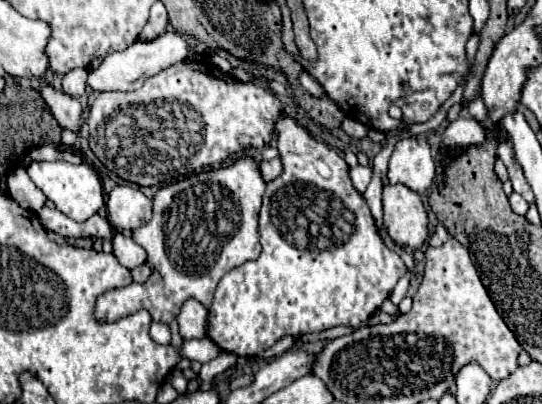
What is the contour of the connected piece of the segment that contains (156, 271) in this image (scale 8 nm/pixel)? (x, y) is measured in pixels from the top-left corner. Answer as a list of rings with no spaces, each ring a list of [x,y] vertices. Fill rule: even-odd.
[[[250,157],[232,163],[230,167],[222,167],[218,171],[204,171],[188,175],[184,181],[174,185],[166,185],[154,193],[154,215],[152,219],[132,231],[132,241],[144,247],[148,253],[146,265],[150,267],[150,277],[146,283],[130,283],[122,289],[114,289],[102,295],[96,301],[96,319],[100,321],[116,321],[140,309],[146,309],[152,315],[152,321],[160,321],[170,325],[182,303],[186,299],[196,299],[204,307],[210,307],[214,289],[218,281],[230,269],[256,259],[260,255],[260,241],[258,241],[258,213],[262,205],[262,193],[266,189],[266,181],[260,175],[258,163]]]

